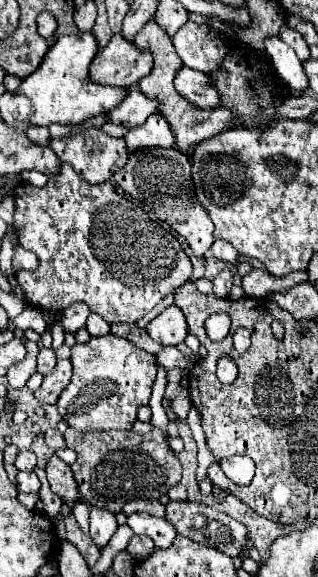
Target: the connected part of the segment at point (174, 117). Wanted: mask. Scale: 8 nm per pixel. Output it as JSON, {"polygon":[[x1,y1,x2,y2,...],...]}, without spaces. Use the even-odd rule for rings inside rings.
{"polygon":[[146,22,146,26,142,28,142,32,136,36,134,40,134,46,138,46,138,50,148,50,154,58,154,70,140,80,140,90,146,98,152,98,156,100,160,106,158,106,158,112,168,120,170,128,172,128,172,134,176,138,176,148,182,150,182,152,188,152,192,150,198,142,210,138,210,136,216,136,218,132,222,132,226,126,230,126,234,116,230,114,230,110,224,110,224,108,218,108,216,110,216,116,212,110,200,110,196,106,192,106,190,102,186,102,174,88,174,76,178,72,178,66,182,66,182,60,178,58,178,54,174,52,174,46,170,42,170,36,154,22]]}

